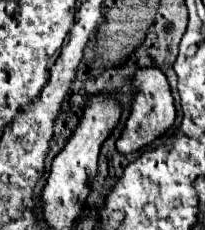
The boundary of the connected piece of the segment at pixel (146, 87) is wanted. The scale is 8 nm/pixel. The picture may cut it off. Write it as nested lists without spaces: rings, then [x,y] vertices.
[[[140,68],[136,72],[134,84],[138,86],[138,94],[132,102],[132,112],[126,120],[126,128],[116,142],[116,148],[120,154],[130,154],[148,146],[150,142],[160,138],[166,130],[170,130],[176,120],[176,108],[174,108],[174,98],[172,98],[168,80],[158,68]]]

